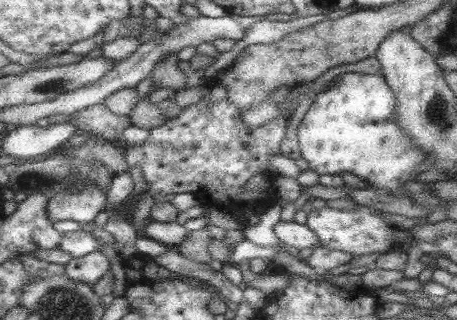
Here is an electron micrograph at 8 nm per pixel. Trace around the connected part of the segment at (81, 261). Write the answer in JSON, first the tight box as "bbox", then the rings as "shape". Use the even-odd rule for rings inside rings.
{"bbox":[63,249,109,285],"shape":[[[97,249],[63,265],[63,274],[70,281],[92,285],[109,269],[108,259]]]}

